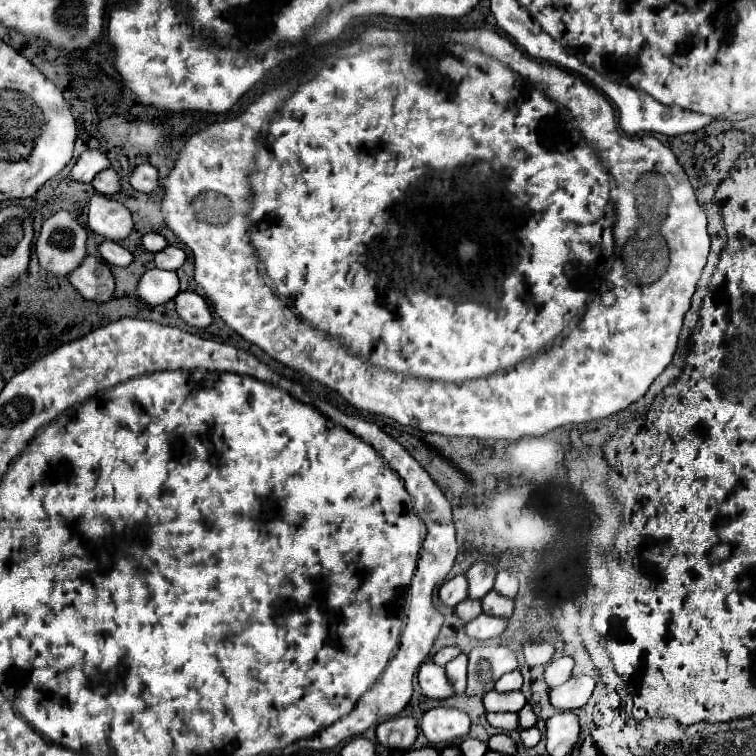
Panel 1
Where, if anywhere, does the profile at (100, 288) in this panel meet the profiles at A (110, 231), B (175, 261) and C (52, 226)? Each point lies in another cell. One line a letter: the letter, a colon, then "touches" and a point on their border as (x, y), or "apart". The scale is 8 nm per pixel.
A: apart
B: apart
C: touches (78, 266)

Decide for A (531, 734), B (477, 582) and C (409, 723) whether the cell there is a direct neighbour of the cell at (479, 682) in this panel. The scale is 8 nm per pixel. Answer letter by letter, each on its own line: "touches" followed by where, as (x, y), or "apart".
A: apart
B: apart
C: apart

